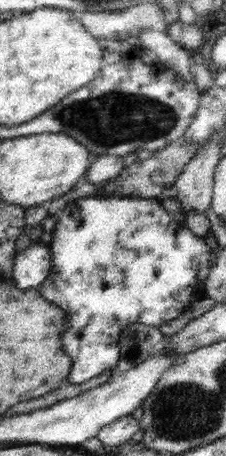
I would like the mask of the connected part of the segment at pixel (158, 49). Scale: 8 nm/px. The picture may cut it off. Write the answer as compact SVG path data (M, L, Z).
M144 28L140 30L139 39L141 44L152 50L158 56L157 62L162 63L166 68L176 71L186 82L194 82L194 75L190 66L194 61L191 52L174 42L168 33L161 29Z

